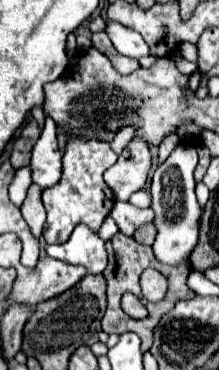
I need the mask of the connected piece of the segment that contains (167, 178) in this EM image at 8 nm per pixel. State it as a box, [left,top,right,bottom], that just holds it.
[152,145,202,267]

